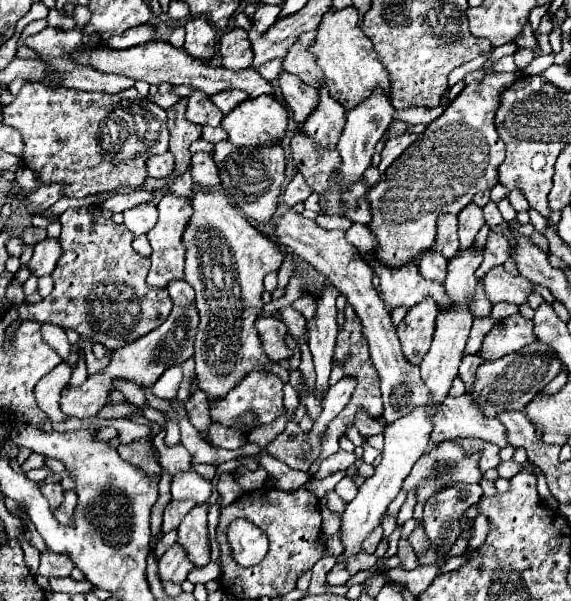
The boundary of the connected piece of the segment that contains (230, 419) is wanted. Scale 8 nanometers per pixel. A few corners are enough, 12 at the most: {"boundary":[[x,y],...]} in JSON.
{"boundary":[[274,373],[248,375],[220,403],[212,421],[236,423],[244,411],[268,425],[284,411],[284,383]]}

